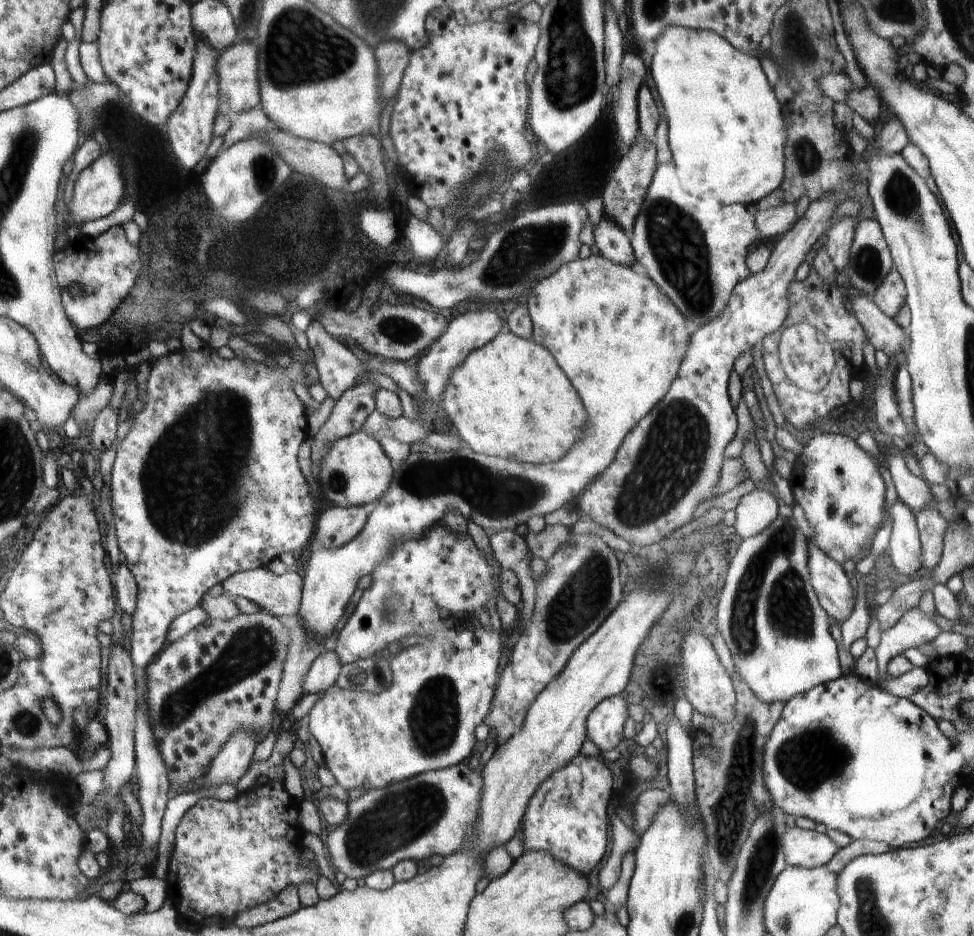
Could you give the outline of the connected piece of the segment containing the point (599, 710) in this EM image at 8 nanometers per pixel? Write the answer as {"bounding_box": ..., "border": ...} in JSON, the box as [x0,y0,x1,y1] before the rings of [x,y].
{"bounding_box":[587,696,628,757],"border":[[[620,696],[604,699],[587,719],[587,739],[595,744],[600,757],[616,748],[622,740],[622,730],[628,720],[628,705]]]}

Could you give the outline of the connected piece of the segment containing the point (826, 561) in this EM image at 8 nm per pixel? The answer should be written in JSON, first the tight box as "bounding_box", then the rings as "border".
{"bounding_box":[808,542,854,622],"border":[[[814,542],[808,544],[808,568],[812,588],[819,595],[819,603],[832,620],[844,622],[854,610],[854,588],[846,572],[832,558],[828,558]]]}

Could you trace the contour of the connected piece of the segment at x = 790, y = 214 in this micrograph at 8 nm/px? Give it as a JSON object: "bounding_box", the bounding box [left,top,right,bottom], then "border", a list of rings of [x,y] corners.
{"bounding_box":[755,203,798,239],"border":[[[789,203],[755,212],[756,225],[765,239],[787,233],[798,219],[796,205]]]}

